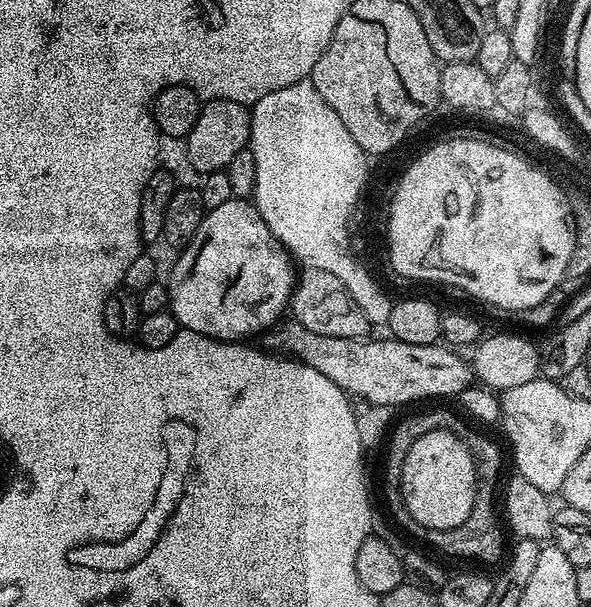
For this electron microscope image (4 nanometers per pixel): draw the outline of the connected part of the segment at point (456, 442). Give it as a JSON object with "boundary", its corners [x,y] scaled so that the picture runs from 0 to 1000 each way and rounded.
{"boundary":[[[724,708],[711,715],[707,725],[687,745],[687,758],[677,773],[677,814],[684,819],[684,834],[690,840],[692,855],[706,860],[717,873],[766,873],[775,870],[795,850],[805,822],[805,779],[802,758],[788,738],[788,731],[760,708]]]}

